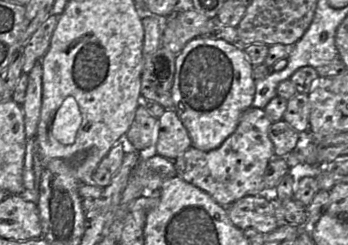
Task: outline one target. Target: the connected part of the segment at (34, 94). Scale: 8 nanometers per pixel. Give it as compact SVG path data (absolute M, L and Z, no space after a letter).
M37 61L28 73L28 85L24 102L21 105L24 113L25 134L27 139L35 139L42 106L42 65Z

